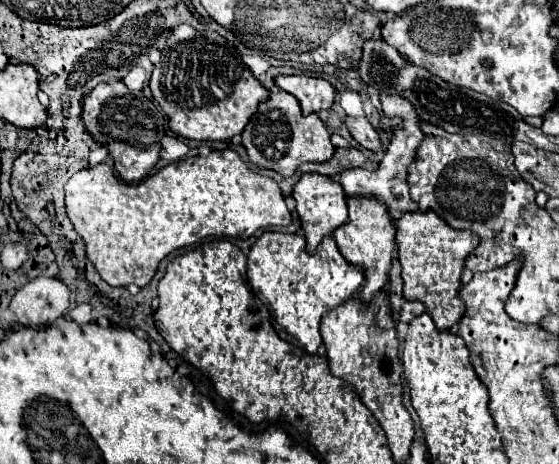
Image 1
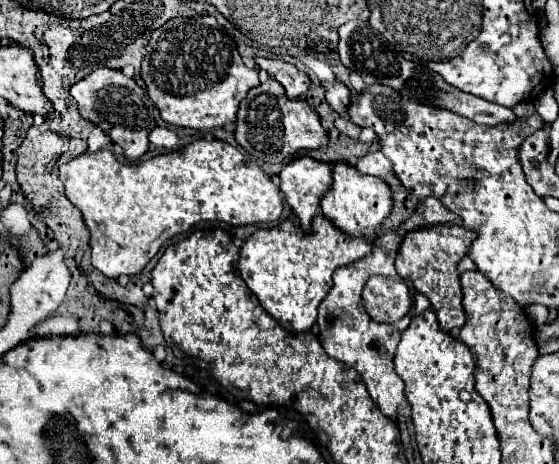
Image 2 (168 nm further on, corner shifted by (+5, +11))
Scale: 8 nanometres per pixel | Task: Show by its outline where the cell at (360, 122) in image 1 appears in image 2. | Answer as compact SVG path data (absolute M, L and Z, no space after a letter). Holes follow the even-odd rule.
M323 82L327 94L327 102L329 106L339 114L339 116L347 116L347 110L349 110L349 102L351 102L351 92L345 84L341 82L335 82L335 84L329 84L329 82Z

